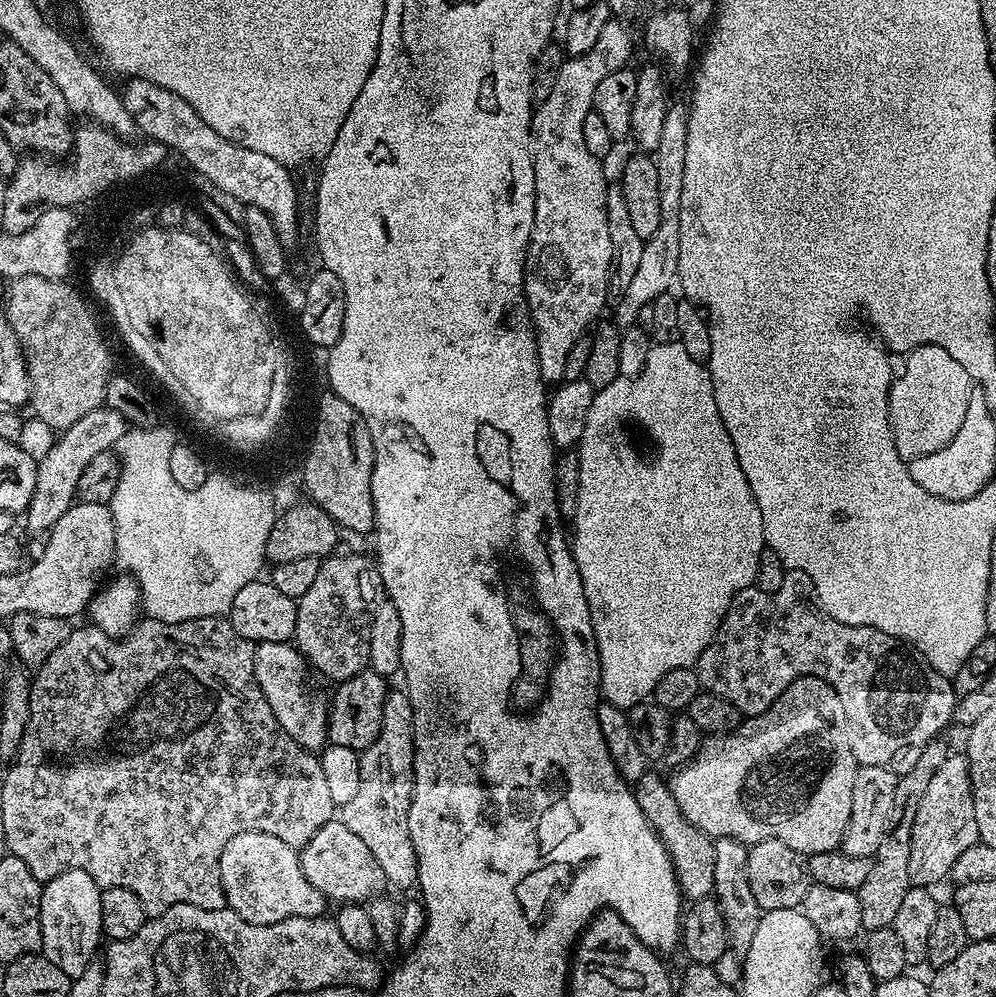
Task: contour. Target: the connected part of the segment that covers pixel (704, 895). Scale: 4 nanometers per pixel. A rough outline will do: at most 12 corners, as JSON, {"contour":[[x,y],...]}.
{"contour":[[645,770],[634,791],[692,902],[713,895],[716,840]]}

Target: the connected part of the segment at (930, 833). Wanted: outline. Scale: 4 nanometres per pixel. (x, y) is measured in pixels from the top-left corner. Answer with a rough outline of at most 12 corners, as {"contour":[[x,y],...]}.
{"contour":[[950,754],[910,830],[928,888],[980,840],[967,755]]}

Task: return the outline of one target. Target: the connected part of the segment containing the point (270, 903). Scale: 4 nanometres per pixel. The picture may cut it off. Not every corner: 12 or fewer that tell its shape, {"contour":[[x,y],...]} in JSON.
{"contour":[[247,832],[222,852],[225,905],[251,924],[322,916],[299,851]]}

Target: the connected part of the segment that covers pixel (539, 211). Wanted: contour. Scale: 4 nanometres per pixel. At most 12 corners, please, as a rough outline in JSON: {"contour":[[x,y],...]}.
{"contour":[[616,22],[532,113],[524,299],[545,385],[609,303],[610,181],[582,139]]}

